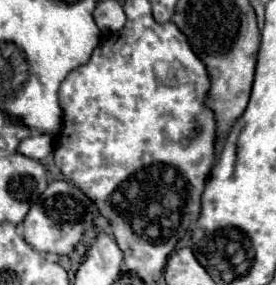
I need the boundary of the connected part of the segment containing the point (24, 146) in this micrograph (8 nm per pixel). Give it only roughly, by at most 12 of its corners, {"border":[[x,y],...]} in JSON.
{"border":[[32,134],[20,142],[22,154],[42,160],[54,150],[50,134]]}

